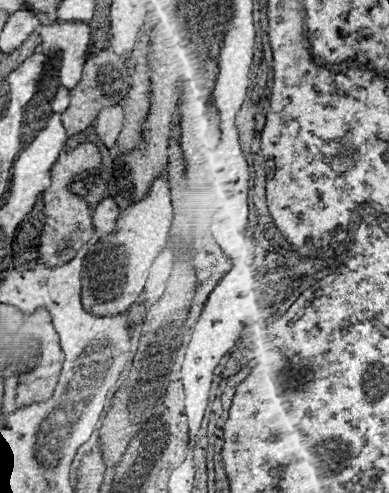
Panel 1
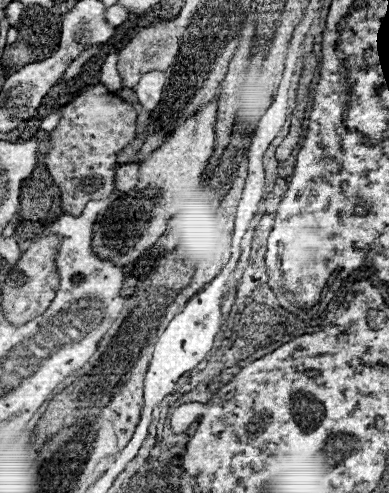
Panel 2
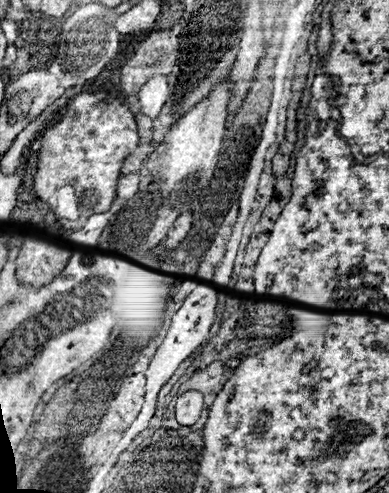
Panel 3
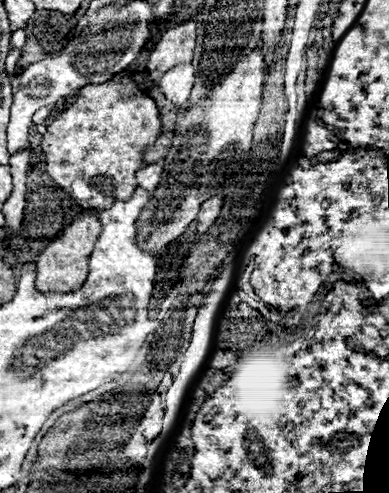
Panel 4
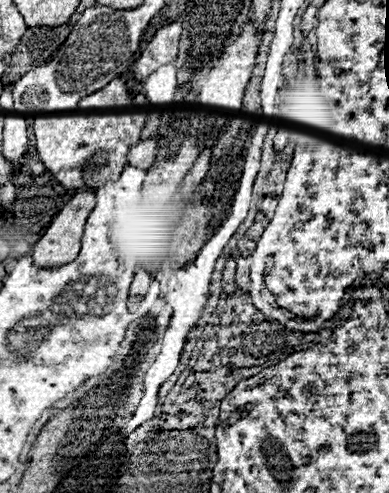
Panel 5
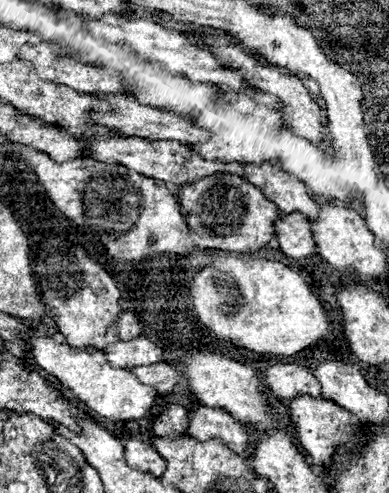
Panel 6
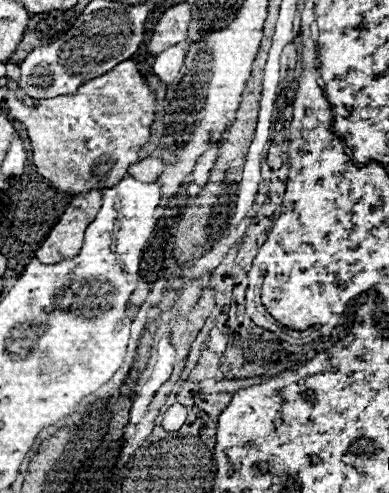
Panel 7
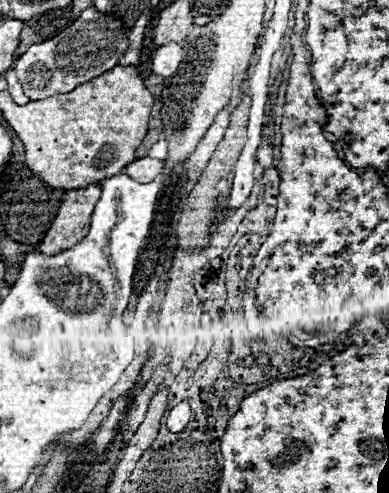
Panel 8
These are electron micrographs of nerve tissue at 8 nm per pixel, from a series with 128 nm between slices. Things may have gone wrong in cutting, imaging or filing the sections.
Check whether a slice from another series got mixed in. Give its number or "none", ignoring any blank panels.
6

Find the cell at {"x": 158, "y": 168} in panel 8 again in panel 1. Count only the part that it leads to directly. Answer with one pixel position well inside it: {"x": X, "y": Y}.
{"x": 106, "y": 216}

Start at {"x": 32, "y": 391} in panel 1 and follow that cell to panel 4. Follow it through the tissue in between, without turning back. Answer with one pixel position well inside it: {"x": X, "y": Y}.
{"x": 61, "y": 270}

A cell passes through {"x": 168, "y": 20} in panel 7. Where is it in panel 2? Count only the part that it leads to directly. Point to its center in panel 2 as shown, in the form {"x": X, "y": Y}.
{"x": 154, "y": 49}

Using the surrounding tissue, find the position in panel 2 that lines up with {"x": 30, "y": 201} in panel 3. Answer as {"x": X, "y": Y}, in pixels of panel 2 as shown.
{"x": 35, "y": 178}

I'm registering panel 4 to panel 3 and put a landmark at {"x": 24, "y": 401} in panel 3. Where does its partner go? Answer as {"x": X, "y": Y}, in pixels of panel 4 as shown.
{"x": 30, "y": 413}

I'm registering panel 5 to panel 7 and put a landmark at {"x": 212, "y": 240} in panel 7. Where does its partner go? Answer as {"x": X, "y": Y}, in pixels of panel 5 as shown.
{"x": 214, "y": 228}

